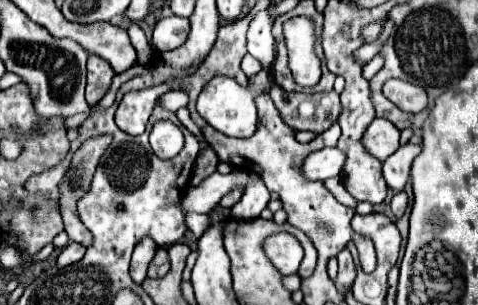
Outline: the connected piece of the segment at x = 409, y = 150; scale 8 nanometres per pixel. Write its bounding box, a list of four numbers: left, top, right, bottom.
[383,144,421,192]

